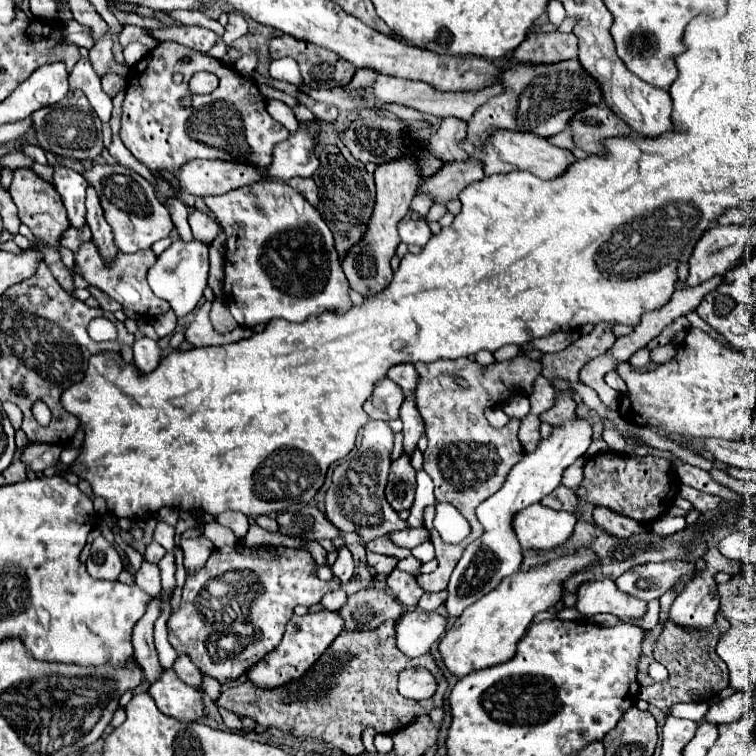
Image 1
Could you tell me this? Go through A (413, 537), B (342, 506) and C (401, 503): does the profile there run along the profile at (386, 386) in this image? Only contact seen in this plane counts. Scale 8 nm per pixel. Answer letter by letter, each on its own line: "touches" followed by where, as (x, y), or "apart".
A: apart
B: touches (379, 420)
C: apart

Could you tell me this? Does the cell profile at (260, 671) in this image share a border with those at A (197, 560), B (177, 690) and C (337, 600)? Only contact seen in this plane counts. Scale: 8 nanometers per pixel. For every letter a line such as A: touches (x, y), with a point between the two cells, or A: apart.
A: apart
B: apart
C: touches (329, 609)

